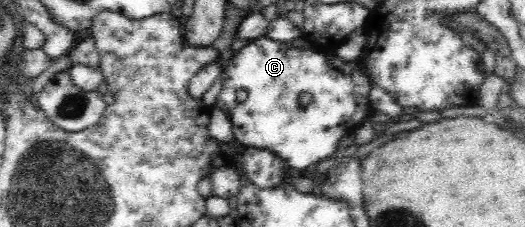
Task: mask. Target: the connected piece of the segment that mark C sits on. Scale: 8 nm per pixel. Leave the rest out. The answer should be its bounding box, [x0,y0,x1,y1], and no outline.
[214,36,371,171]

